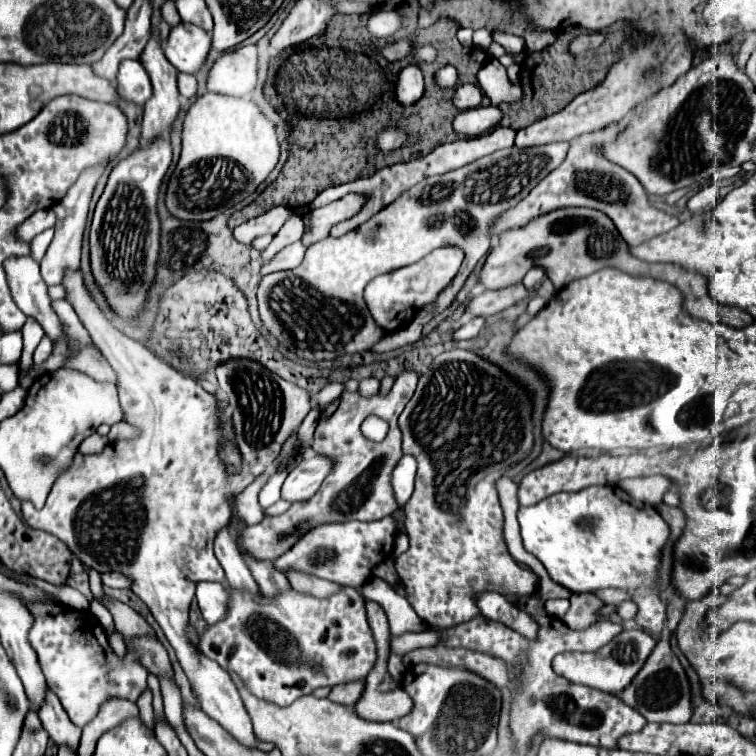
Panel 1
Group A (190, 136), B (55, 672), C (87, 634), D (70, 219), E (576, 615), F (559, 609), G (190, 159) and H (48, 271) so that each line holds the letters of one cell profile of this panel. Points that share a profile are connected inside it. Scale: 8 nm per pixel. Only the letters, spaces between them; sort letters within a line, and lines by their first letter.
A G
B C
D H
E
F

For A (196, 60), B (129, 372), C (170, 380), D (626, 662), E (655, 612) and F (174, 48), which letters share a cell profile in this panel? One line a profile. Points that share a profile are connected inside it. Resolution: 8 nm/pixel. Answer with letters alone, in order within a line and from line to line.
A F
B C
D
E

